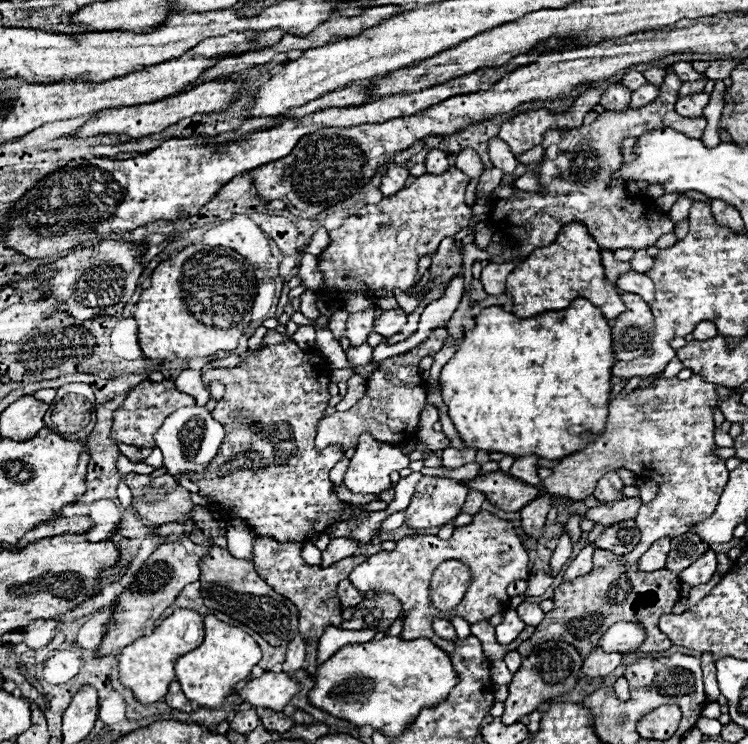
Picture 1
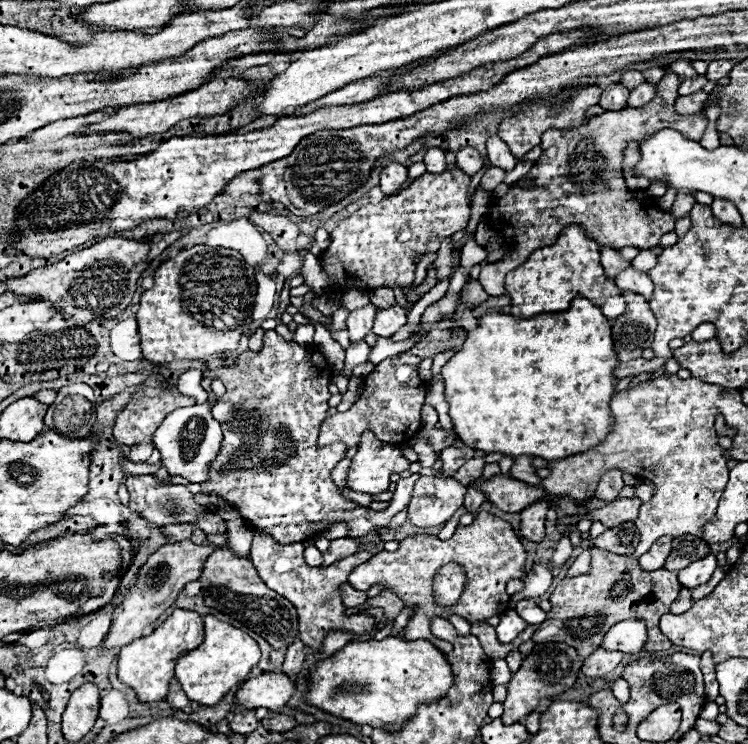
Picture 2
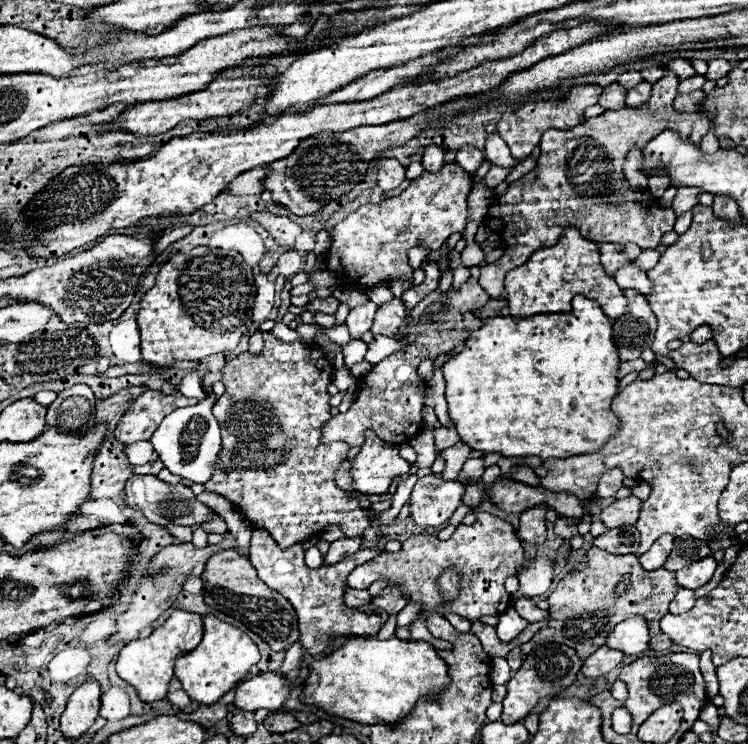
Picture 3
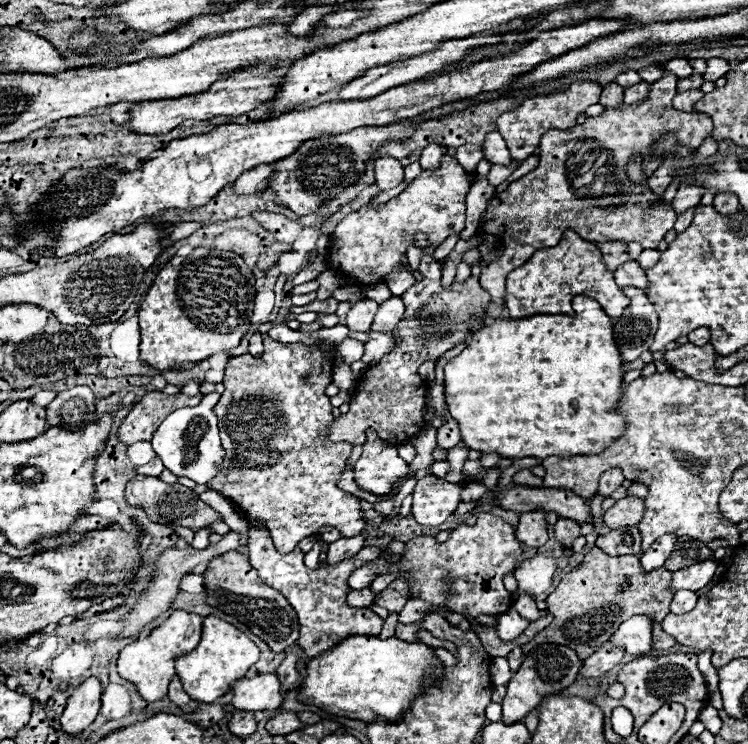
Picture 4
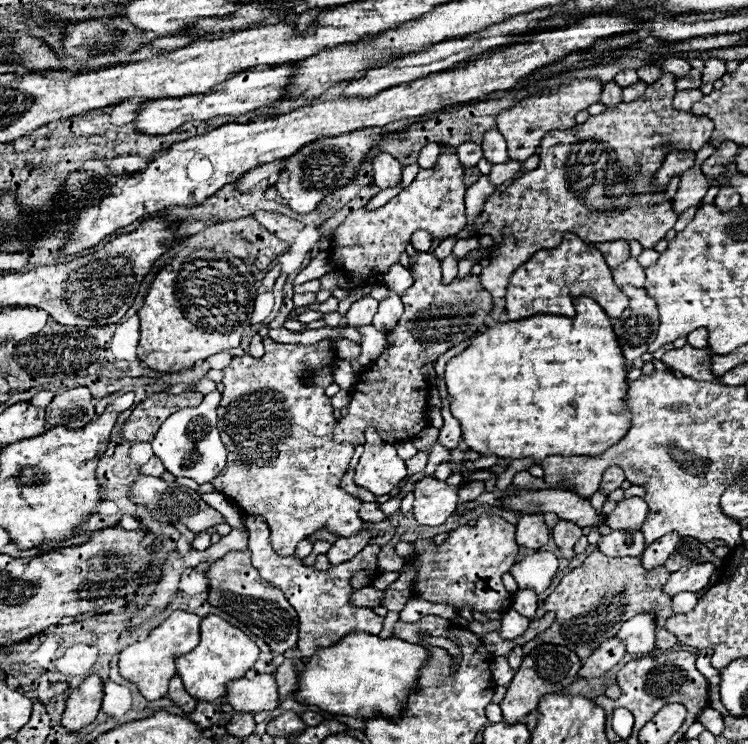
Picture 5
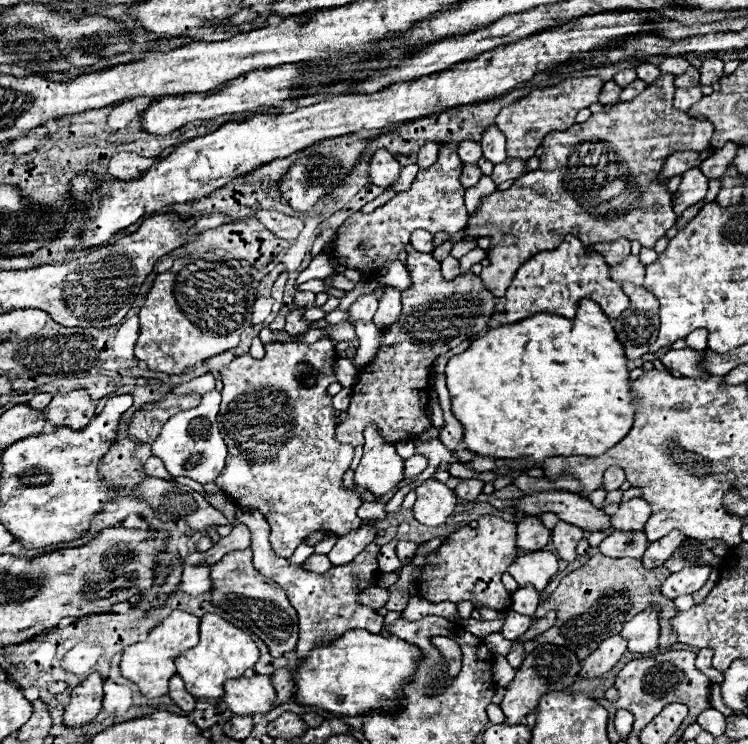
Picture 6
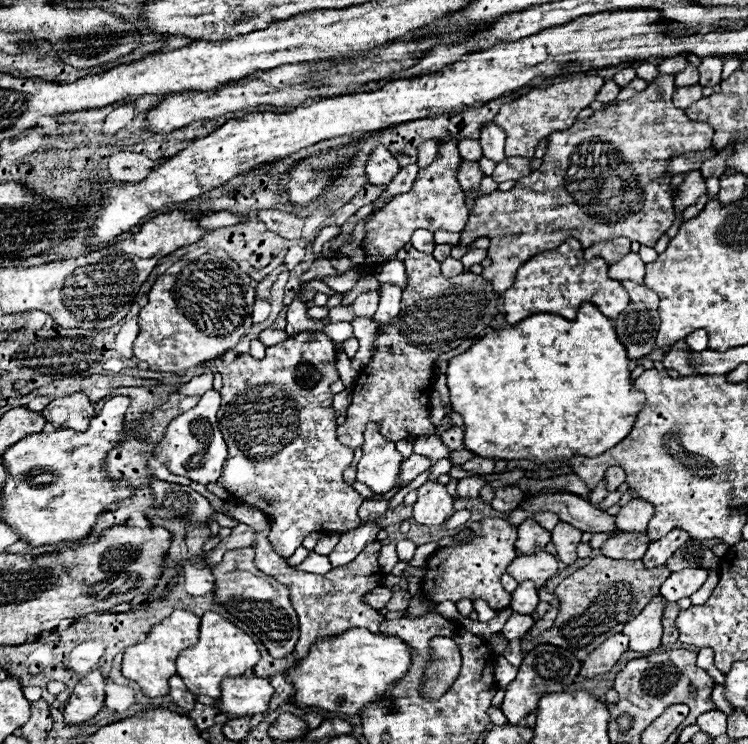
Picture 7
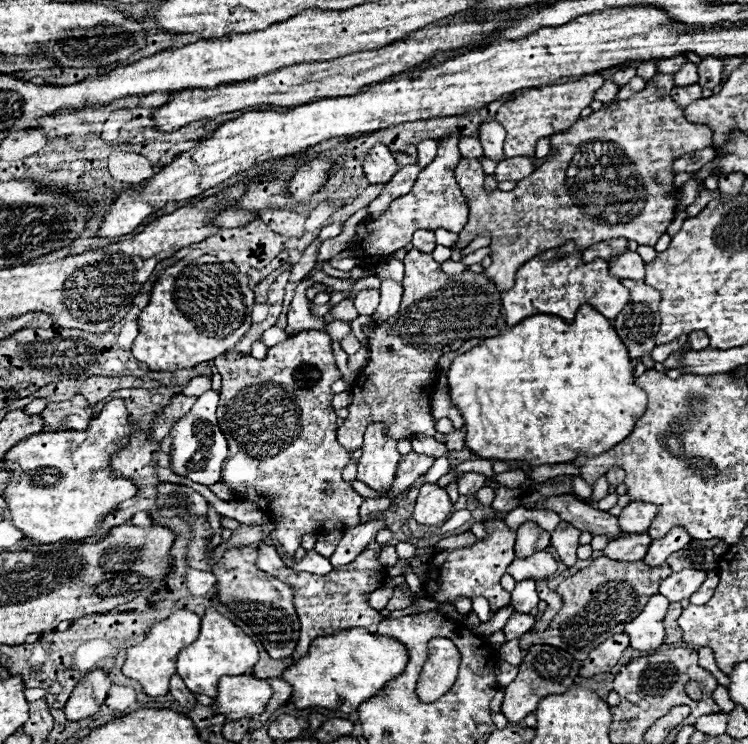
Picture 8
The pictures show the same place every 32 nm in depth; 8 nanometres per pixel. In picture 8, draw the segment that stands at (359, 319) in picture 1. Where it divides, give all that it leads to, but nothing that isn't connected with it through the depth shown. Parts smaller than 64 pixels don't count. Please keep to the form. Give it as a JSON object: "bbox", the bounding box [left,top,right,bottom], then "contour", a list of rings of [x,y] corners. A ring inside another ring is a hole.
{"bbox":[354,288,380,316],"contour":[[[376,288],[370,290],[362,290],[356,298],[354,298],[354,308],[358,310],[360,316],[372,316],[378,308],[378,296],[380,292]]]}

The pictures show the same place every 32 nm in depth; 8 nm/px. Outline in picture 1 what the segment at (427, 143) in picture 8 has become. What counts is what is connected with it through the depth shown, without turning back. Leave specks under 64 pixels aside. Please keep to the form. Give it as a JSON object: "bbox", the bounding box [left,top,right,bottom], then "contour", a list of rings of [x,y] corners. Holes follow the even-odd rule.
{"bbox":[426,150,450,176],"contour":[[[432,150],[432,152],[426,156],[426,170],[428,170],[428,174],[442,176],[448,168],[450,168],[450,164],[448,164],[448,160],[446,160],[446,152],[442,152],[442,150]]]}

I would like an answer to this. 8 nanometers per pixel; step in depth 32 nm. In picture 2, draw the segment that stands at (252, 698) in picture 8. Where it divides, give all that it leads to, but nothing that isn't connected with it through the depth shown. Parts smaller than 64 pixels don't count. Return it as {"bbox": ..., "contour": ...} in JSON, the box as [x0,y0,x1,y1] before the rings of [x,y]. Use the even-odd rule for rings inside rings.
{"bbox":[236,672,296,712],"contour":[[[264,672],[246,680],[236,692],[236,698],[246,708],[268,708],[272,712],[282,712],[294,690],[296,684],[286,674]]]}

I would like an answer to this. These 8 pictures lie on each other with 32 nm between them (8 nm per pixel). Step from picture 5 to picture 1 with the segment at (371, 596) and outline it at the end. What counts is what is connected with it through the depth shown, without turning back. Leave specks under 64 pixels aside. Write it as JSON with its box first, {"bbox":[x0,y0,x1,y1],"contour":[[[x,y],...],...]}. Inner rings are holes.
{"bbox":[338,578,364,608],"contour":[[[346,578],[346,580],[342,580],[342,582],[338,584],[338,598],[340,598],[340,604],[342,604],[344,608],[358,606],[358,604],[364,600],[364,598],[362,598],[362,592],[358,592],[358,590],[352,586],[350,578]]]}

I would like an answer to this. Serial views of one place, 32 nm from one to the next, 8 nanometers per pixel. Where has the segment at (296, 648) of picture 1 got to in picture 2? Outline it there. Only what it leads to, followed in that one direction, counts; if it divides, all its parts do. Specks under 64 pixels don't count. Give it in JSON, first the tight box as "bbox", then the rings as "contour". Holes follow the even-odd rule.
{"bbox":[282,638,304,678],"contour":[[[296,638],[286,652],[286,660],[282,664],[282,672],[288,674],[290,678],[296,678],[296,674],[302,670],[302,662],[304,662],[304,644],[300,638]]]}

